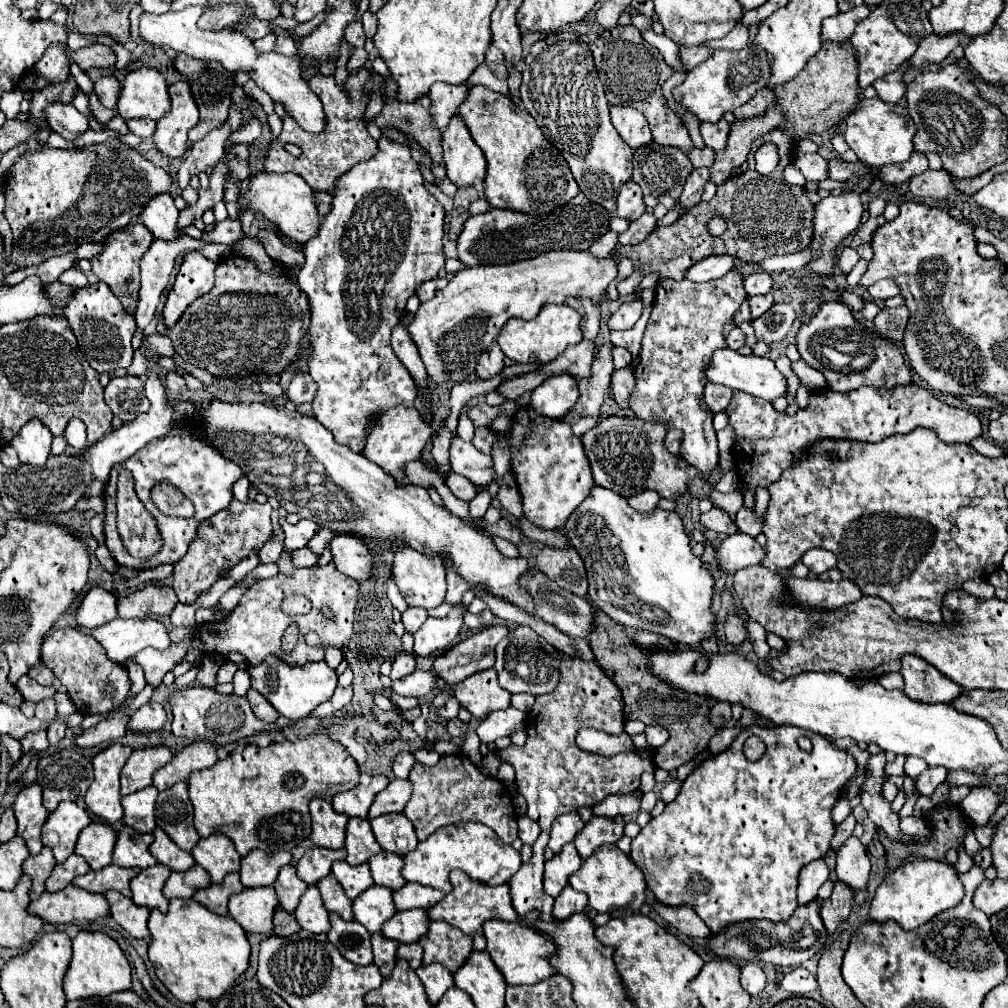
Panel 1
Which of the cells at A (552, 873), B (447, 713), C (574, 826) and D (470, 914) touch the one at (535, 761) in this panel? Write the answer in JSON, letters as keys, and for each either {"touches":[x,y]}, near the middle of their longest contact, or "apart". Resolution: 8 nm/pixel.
{"A":{"touches":[542,883]},"B":"apart","C":{"touches":[553,822]},"D":{"touches":[511,900]}}

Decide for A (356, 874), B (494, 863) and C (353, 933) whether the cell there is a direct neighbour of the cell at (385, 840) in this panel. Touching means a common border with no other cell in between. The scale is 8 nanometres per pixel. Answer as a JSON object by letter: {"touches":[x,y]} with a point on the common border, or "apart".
{"A":"apart","B":{"touches":[412,849]},"C":"apart"}

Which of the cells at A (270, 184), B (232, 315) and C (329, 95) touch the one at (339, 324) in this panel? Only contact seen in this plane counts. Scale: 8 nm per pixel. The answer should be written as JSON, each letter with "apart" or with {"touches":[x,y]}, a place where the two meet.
{"A":{"touches":[317,232]},"B":{"touches":[309,309]},"C":{"touches":[355,164]}}

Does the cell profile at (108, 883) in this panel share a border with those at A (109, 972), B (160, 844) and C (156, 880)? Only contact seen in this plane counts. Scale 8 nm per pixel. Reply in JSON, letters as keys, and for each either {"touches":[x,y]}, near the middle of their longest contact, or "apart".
{"A":"apart","B":"apart","C":{"touches":[130,881]}}

